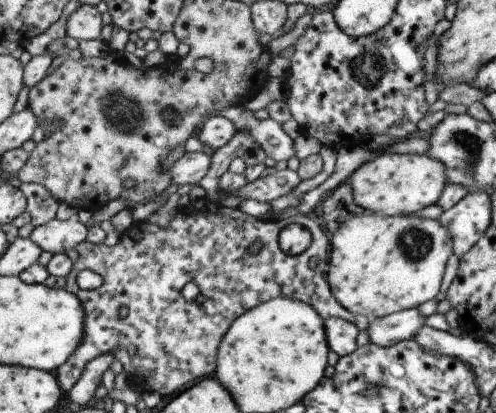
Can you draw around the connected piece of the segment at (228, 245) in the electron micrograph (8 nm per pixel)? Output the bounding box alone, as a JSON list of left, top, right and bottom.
[55,197,355,397]

